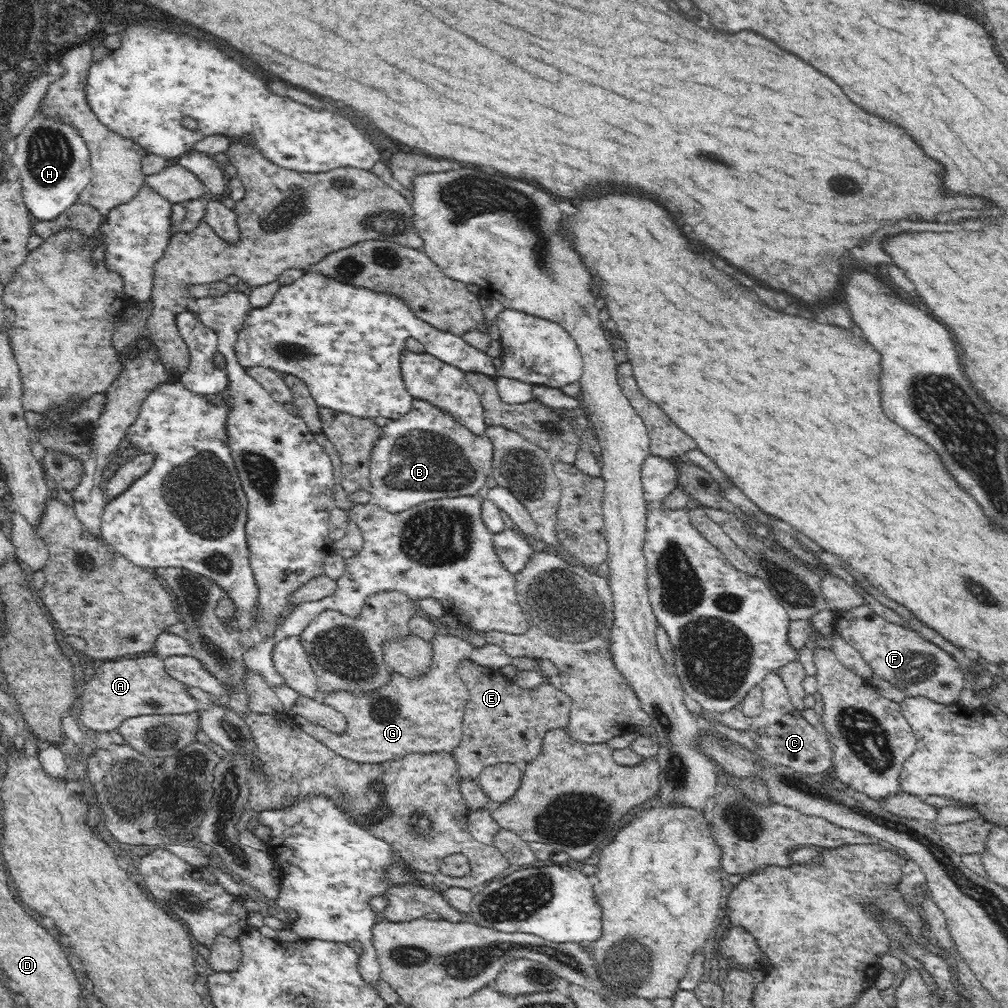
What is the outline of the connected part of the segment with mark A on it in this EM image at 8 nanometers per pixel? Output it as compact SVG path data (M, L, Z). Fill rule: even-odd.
M148 655L147 657L139 657L137 659L125 657L108 661L100 667L96 667L96 675L94 679L85 684L82 699L82 711L79 718L84 726L89 728L89 732L97 735L101 732L114 732L128 720L128 718L136 718L136 716L150 715L182 715L190 713L198 713L202 707L198 700L190 693L188 686L182 682L172 678L164 667L164 661L161 656Z

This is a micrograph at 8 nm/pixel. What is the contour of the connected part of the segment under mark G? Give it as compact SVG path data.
M454 633L451 636L438 635L430 644L435 654L430 662L431 670L424 676L412 680L392 672L387 686L374 695L354 695L346 691L327 695L325 704L345 716L343 732L316 726L303 716L293 715L294 721L323 746L356 763L388 763L415 753L452 754L462 740L464 709L469 701L469 691L457 670L462 662L470 660L475 648Z

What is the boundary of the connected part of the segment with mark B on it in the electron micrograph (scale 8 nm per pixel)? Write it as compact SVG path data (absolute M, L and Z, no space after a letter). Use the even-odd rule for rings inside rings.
M414 399L411 412L398 420L390 419L382 428L382 434L376 441L370 458L370 484L368 490L375 505L400 514L418 506L422 502L438 498L460 498L463 495L476 497L482 488L486 488L486 479L491 476L493 468L493 444L485 435L474 434L457 422L453 416L442 412L430 402Z

